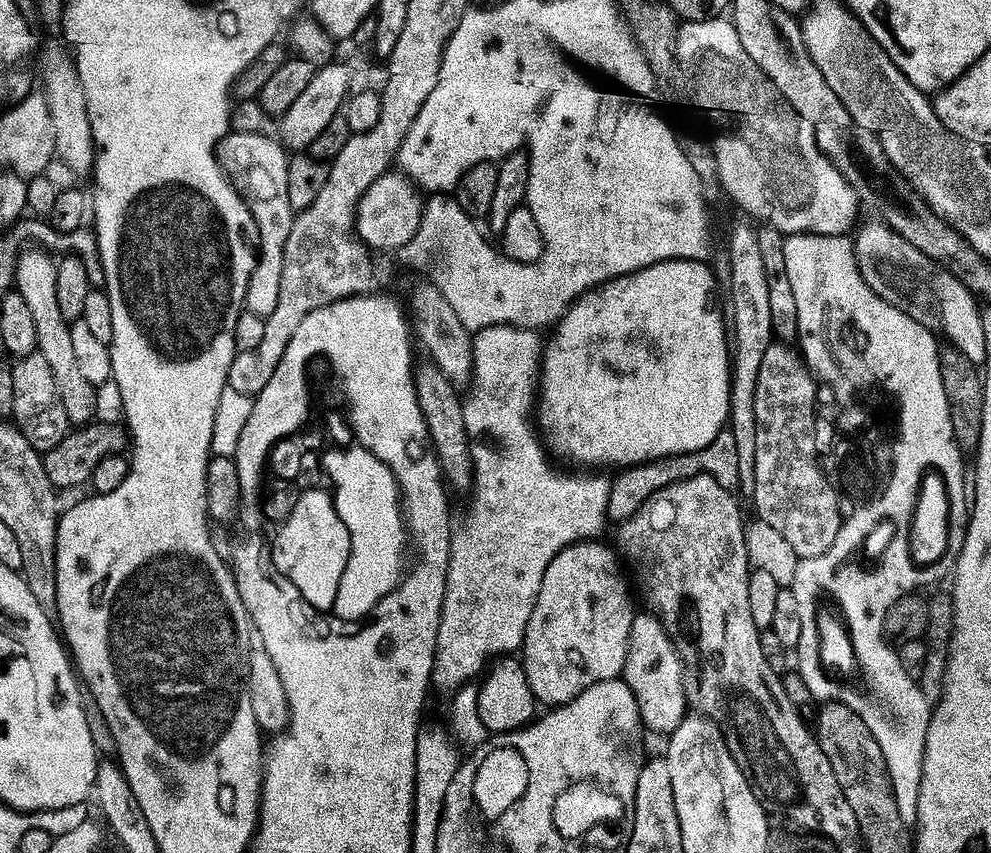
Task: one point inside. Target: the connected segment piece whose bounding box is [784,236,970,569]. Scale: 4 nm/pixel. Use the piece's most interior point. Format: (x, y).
(828, 285)

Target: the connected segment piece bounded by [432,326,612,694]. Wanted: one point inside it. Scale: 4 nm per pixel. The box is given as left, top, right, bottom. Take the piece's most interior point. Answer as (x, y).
(524, 514)

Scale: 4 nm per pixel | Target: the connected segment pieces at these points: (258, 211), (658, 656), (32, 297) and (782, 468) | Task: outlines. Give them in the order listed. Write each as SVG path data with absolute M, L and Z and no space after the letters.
M230 132L220 140L216 148L216 157L221 167L227 173L238 174L246 170L253 170L248 178L246 190L244 189L245 204L255 219L257 227L258 255L257 268L251 276L251 284L247 292L247 309L259 316L267 318L277 309L278 295L282 284L282 266L285 264L286 243L290 240L290 233L293 230L293 222L296 213L290 206L289 196L289 155L284 151L283 145L277 139L270 139L266 134L258 133L233 133Z
M637 615L630 632L628 661L622 679L630 686L638 702L645 729L649 733L657 732L658 735L664 736L663 738L670 738L690 715L684 658L659 616L647 615Z
M47 251L21 252L17 262L14 288L30 306L31 315L37 323L38 350L46 358L46 362L50 362L50 370L54 370L54 382L58 386L58 394L62 398L64 409L68 411L69 425L85 426L92 424L94 420L92 415L96 412L97 389L90 382L86 382L86 377L78 366L78 358L74 354L72 329L59 310L57 265L57 261Z
M774 342L770 350L766 350L766 358L762 362L762 371L758 374L758 390L754 402L754 414L758 424L758 450L756 451L756 503L755 515L766 526L774 526L801 560L813 560L824 556L826 550L834 546L841 527L846 524L845 517L840 516L840 496L832 489L833 481L822 474L816 464L816 456L812 456L812 447L818 442L816 436L816 384L817 377L813 369L796 353L791 344Z

